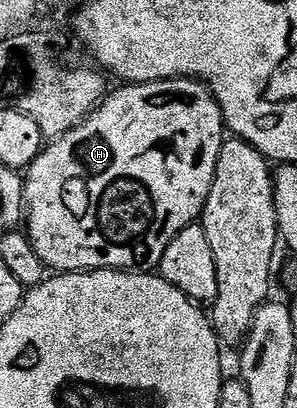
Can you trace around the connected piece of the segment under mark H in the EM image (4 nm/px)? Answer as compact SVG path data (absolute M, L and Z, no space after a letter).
M169 78L166 82L138 82L125 84L98 105L97 109L68 134L50 141L41 154L27 167L23 174L25 183L25 209L27 211L27 237L33 251L53 272L80 272L83 270L127 270L130 272L153 272L163 260L163 252L171 240L183 228L194 225L200 219L215 180L215 164L219 164L221 145L227 141L227 127L221 109L209 87L192 78Z

